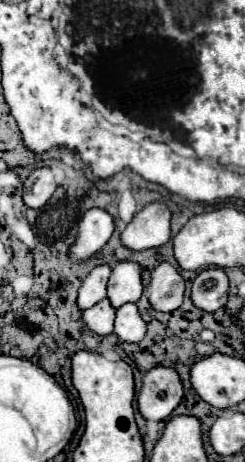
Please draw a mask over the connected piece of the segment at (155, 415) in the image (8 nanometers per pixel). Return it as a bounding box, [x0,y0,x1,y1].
[137,366,183,420]

